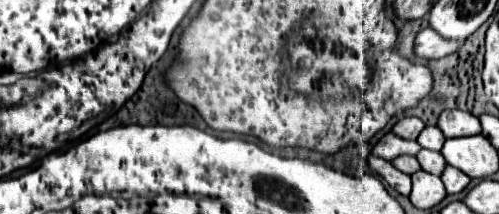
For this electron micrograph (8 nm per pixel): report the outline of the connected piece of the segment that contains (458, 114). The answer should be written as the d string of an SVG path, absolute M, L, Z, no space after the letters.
M452 109L452 111L444 111L440 115L438 121L440 131L450 139L450 137L470 137L470 135L478 135L482 133L480 127L480 119L474 117L468 111L460 111L460 109Z

